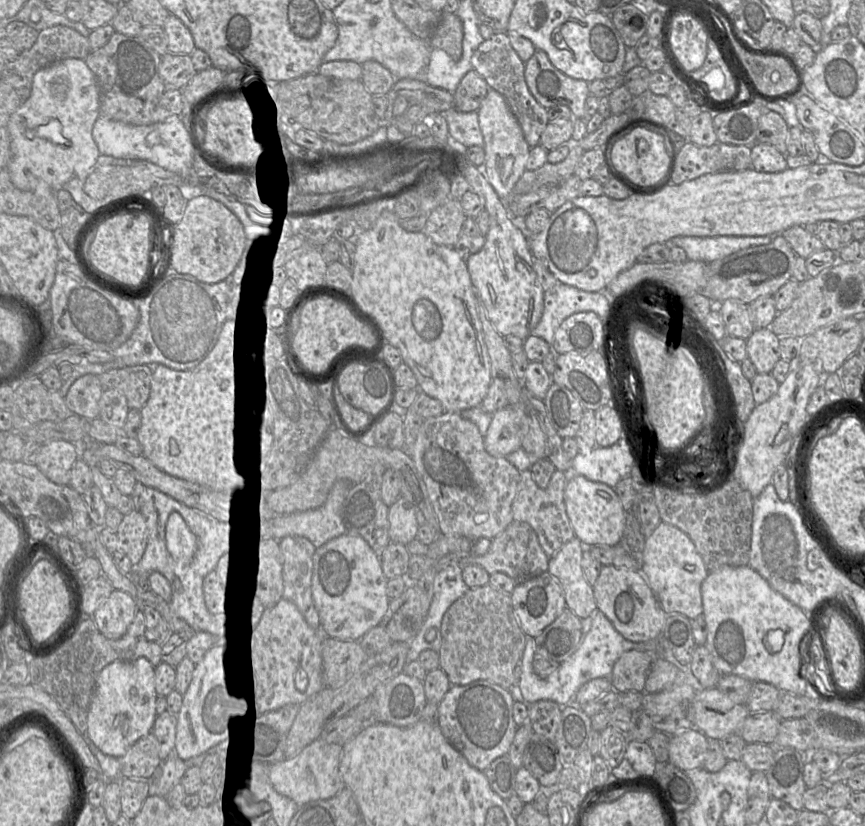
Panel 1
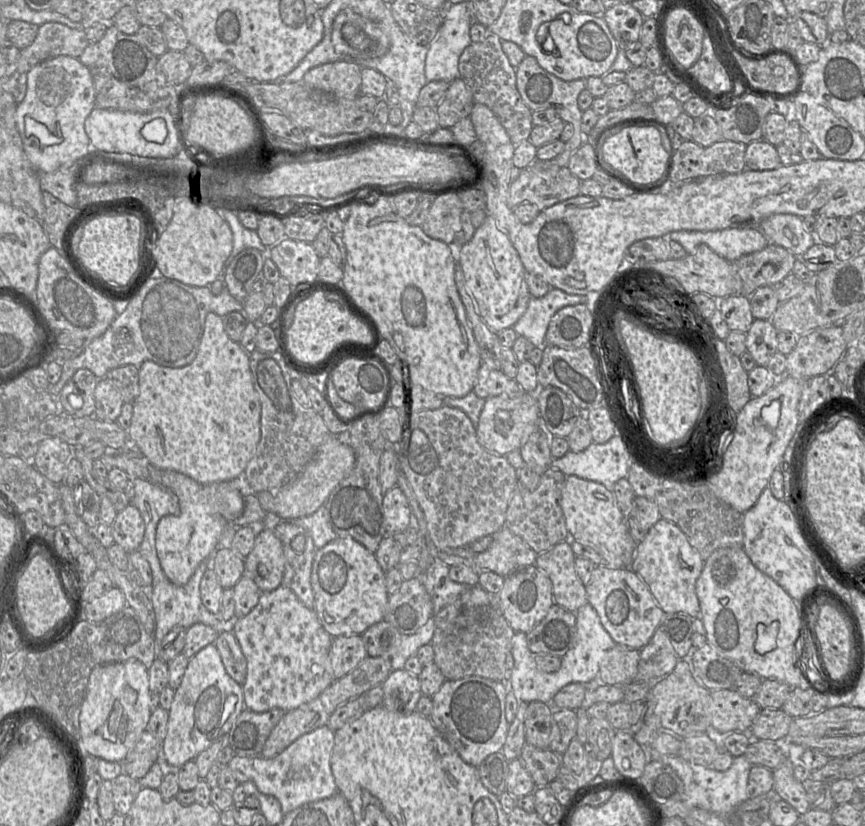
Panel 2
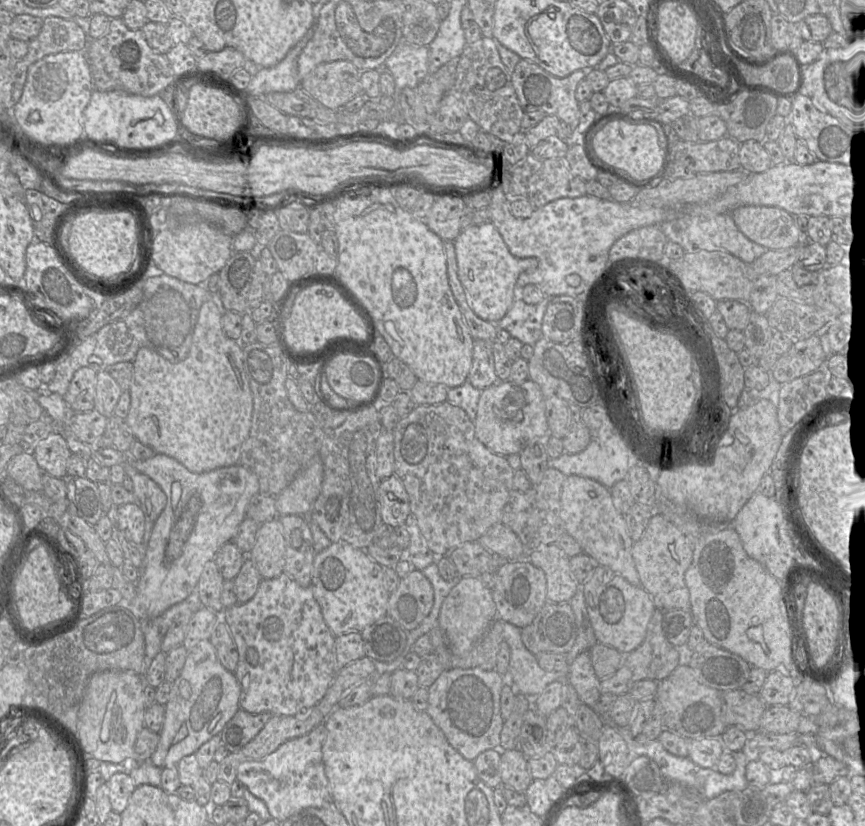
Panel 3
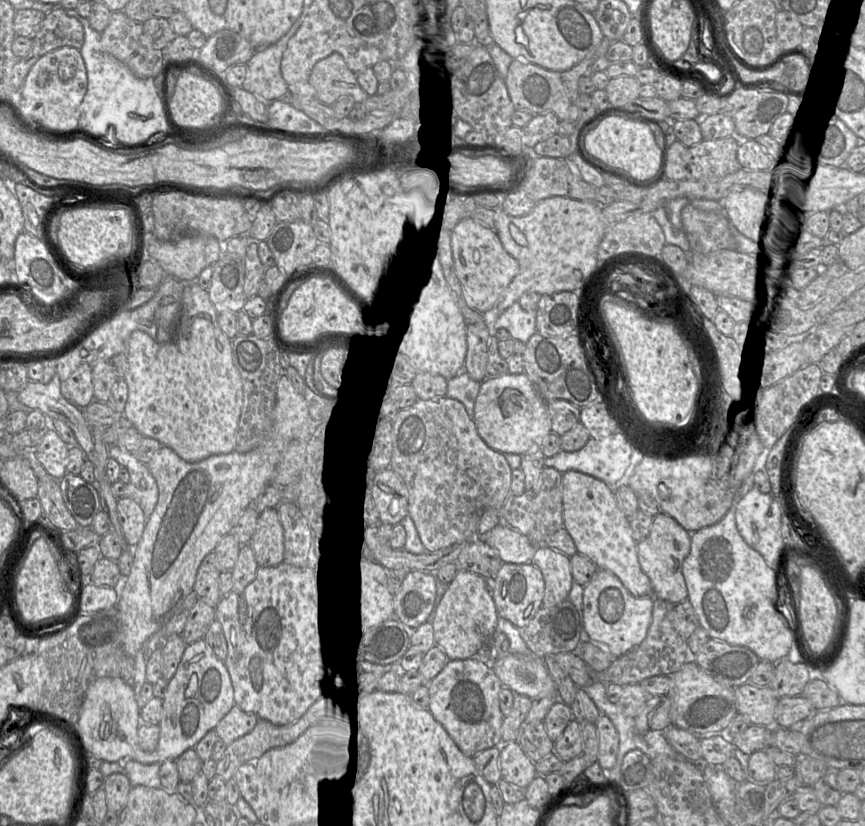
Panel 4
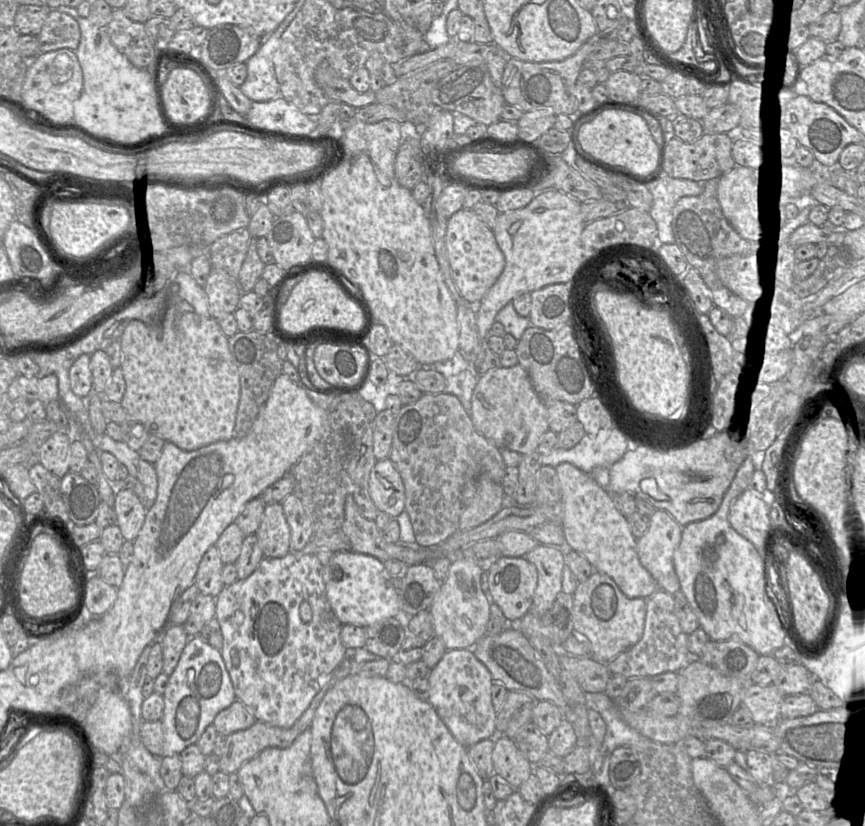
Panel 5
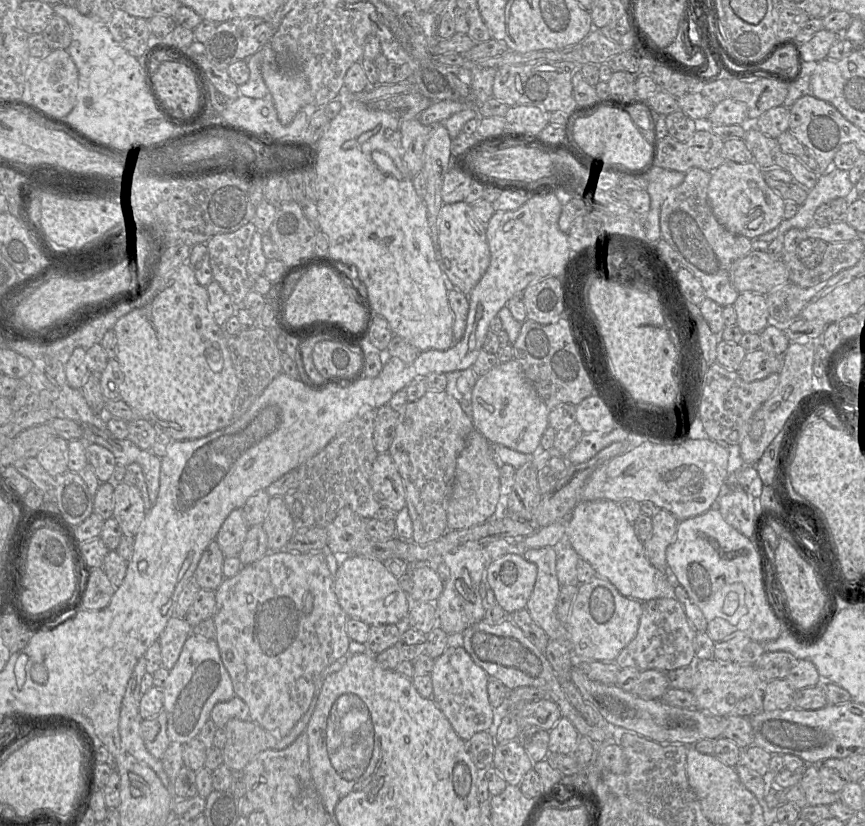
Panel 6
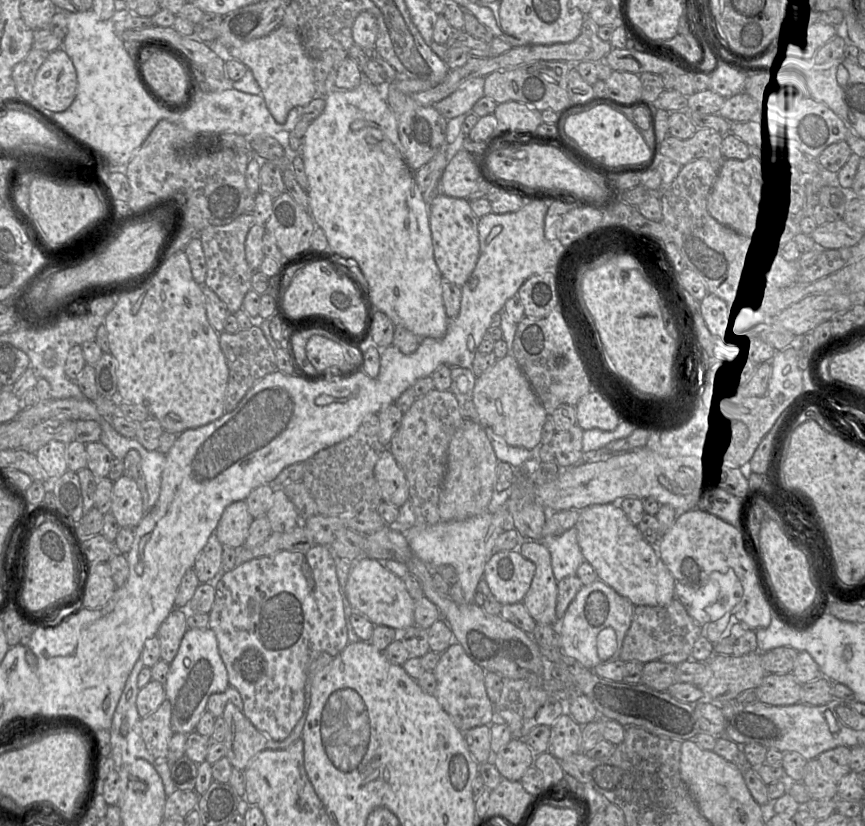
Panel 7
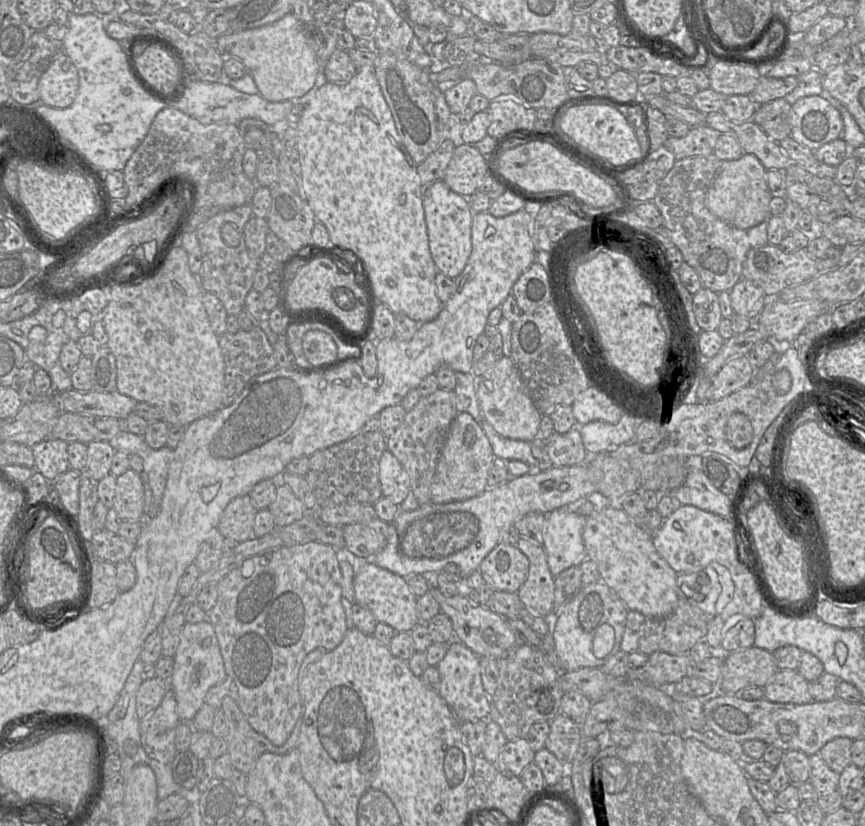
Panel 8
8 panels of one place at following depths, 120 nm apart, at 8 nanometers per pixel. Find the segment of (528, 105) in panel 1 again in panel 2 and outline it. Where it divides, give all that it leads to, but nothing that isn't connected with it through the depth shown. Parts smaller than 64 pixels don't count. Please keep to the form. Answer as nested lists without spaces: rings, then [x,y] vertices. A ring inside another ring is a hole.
[[[489,32],[479,42],[471,42],[459,58],[459,77],[465,82],[472,92],[474,104],[484,104],[498,118],[505,128],[511,142],[520,144],[529,139],[533,128],[532,112],[524,104],[516,87],[516,69],[510,64],[502,50],[501,39]]]

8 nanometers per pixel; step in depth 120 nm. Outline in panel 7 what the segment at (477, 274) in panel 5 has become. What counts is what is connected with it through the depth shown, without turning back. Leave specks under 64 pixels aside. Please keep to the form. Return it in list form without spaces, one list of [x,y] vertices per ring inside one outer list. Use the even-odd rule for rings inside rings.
[[[436,192],[429,199],[429,222],[435,262],[442,277],[459,287],[462,287],[469,279],[479,258],[478,220],[471,209],[468,199],[449,197],[441,192]]]

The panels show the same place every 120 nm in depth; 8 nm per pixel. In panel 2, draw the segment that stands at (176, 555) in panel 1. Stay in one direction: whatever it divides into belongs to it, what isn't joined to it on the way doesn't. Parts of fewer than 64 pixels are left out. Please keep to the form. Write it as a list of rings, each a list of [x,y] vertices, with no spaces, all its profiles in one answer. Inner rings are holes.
[[[171,470],[161,471],[161,487],[174,493],[180,512],[160,519],[156,528],[156,552],[163,572],[171,583],[185,585],[197,567],[207,561],[219,546],[224,530],[231,526],[243,507],[246,489],[243,478],[212,484],[200,484]]]

